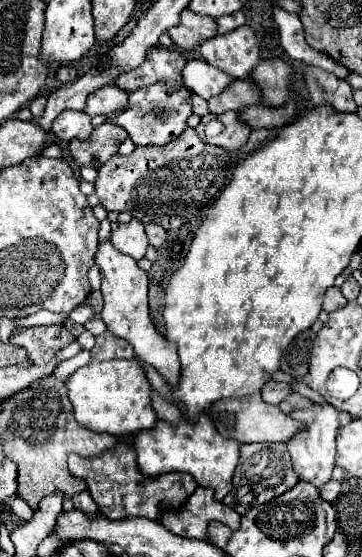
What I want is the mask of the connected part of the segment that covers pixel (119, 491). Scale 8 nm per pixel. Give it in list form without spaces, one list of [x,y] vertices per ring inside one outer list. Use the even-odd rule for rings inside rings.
[[[119,442],[113,450],[105,450],[101,456],[83,458],[79,454],[69,454],[69,470],[87,482],[91,498],[111,520],[121,520],[127,516],[159,520],[159,510],[163,510],[163,506],[181,506],[181,502],[187,500],[187,496],[191,496],[197,488],[193,476],[185,472],[169,472],[159,476],[141,474],[137,468],[135,450],[131,450],[127,442]]]

